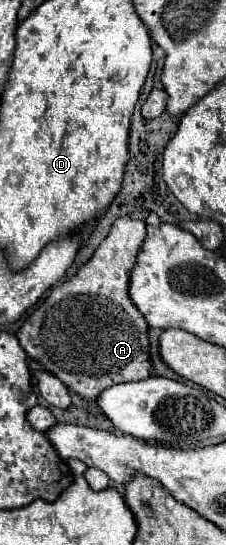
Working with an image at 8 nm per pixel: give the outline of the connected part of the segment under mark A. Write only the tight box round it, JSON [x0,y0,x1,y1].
[17,217,151,401]

